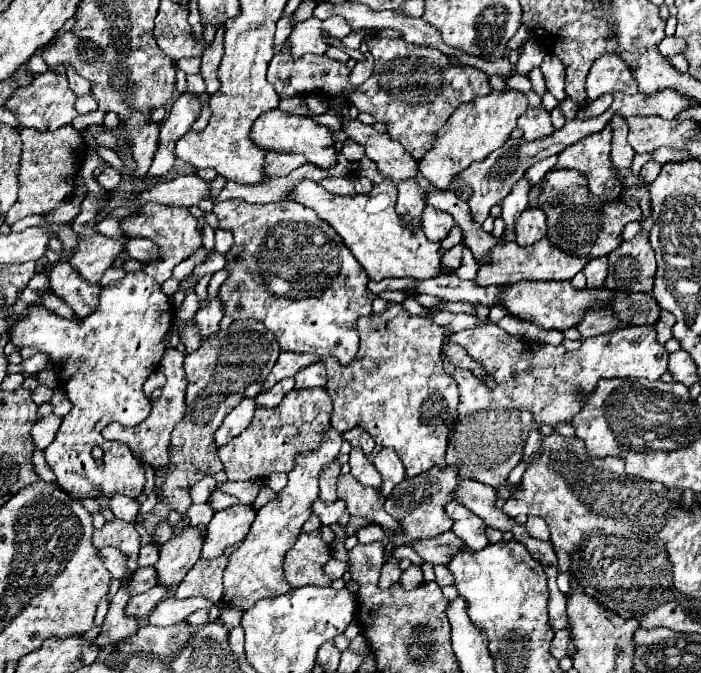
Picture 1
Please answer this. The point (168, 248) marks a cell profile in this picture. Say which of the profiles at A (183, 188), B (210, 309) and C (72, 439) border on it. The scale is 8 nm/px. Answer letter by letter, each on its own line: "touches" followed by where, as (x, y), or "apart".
A: touches (164, 204)
B: apart
C: touches (151, 276)

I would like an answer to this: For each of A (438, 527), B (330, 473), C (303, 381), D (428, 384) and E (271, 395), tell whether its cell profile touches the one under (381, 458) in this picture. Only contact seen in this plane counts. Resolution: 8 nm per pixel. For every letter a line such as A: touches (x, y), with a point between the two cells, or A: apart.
A: touches (394, 486)
B: apart
C: apart
D: touches (399, 458)
E: apart

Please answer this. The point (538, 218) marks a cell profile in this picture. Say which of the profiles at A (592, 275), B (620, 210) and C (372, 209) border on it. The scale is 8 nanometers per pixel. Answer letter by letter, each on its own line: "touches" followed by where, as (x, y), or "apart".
A: apart
B: touches (546, 218)
C: apart

